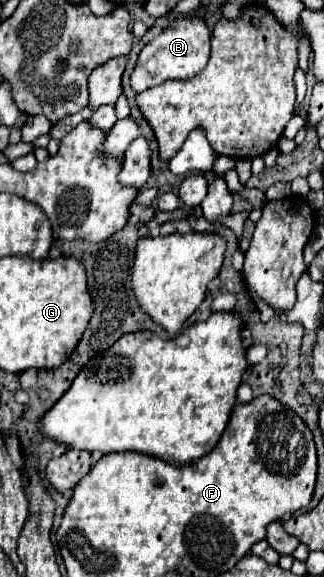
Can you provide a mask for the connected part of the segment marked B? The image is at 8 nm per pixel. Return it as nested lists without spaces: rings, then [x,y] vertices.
[[[177,19],[167,29],[163,29],[153,41],[149,41],[137,61],[137,67],[131,73],[131,87],[135,93],[141,93],[149,87],[155,87],[169,79],[189,79],[205,69],[209,59],[209,39],[211,31],[203,19]]]

